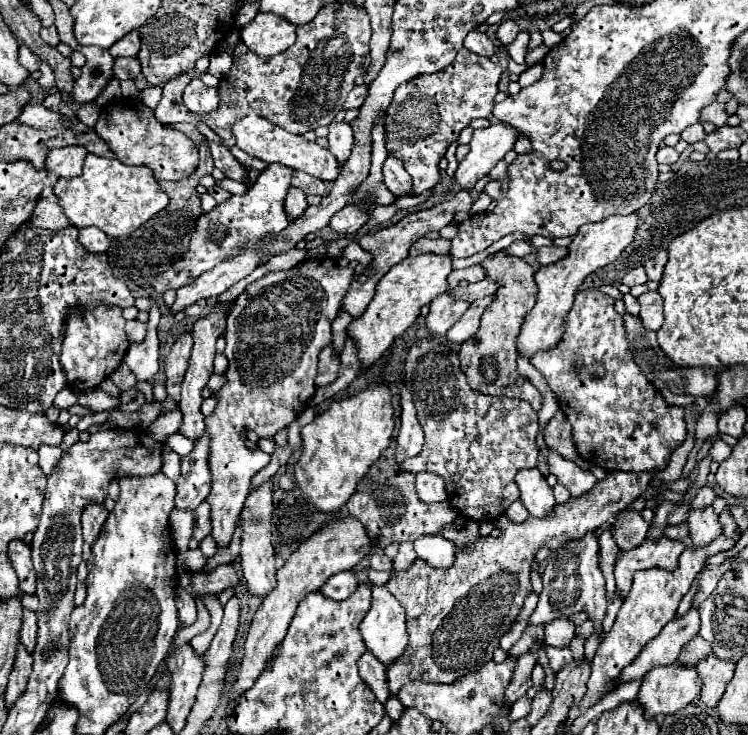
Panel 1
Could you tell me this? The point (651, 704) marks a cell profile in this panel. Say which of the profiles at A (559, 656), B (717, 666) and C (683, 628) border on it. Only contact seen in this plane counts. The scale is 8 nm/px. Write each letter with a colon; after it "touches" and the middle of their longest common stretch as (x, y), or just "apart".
A: apart
B: touches (700, 682)
C: touches (657, 665)

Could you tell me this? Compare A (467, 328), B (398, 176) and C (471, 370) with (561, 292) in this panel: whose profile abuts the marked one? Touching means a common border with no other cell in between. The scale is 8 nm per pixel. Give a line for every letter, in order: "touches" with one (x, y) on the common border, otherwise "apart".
A: apart
B: apart
C: touches (527, 313)

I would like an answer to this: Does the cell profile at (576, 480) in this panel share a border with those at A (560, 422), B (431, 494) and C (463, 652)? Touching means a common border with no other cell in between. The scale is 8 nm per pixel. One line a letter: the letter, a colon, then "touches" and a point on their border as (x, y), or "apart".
A: touches (560, 453)
B: apart
C: touches (586, 491)

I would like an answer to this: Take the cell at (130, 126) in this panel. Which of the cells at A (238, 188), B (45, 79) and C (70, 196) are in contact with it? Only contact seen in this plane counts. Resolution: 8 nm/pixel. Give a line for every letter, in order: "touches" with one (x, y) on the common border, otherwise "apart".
A: apart
B: apart
C: touches (139, 165)

